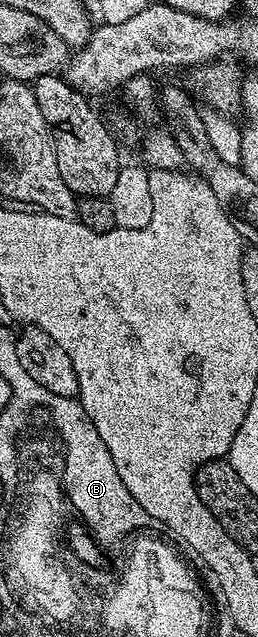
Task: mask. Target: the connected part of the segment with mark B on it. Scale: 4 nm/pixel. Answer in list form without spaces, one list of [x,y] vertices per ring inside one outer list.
[[[68,398],[63,404],[59,404],[50,400],[49,410],[52,410],[53,418],[56,418],[57,426],[69,444],[69,491],[81,512],[87,516],[87,522],[91,522],[101,536],[115,536],[117,532],[123,532],[125,528],[137,524],[137,520],[141,518],[139,509],[137,512],[123,512],[123,508],[133,508],[137,502],[134,498],[125,498],[128,490],[125,486],[119,486],[115,460],[111,460],[111,452],[107,452],[107,444],[99,440],[99,432],[95,432],[80,401]]]

